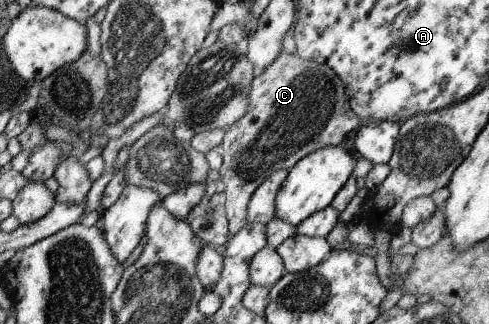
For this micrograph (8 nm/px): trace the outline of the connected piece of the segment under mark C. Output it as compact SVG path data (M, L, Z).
M281 49L281 53L272 64L264 68L262 73L254 75L247 96L245 115L224 129L223 139L217 149L222 156L222 165L218 172L220 181L224 184L228 237L246 224L248 201L264 179L279 170L288 172L300 159L315 150L338 146L358 123L360 119L349 107L343 84L327 66L301 59L296 54L288 55Z

